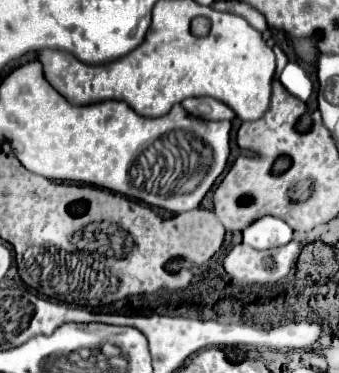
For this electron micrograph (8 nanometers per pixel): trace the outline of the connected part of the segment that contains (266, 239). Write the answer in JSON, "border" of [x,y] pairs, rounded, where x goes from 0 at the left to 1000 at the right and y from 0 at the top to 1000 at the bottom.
{"border":[[[770,582],[717,619],[717,646],[746,668],[805,668],[864,641],[864,614],[817,582]]]}

